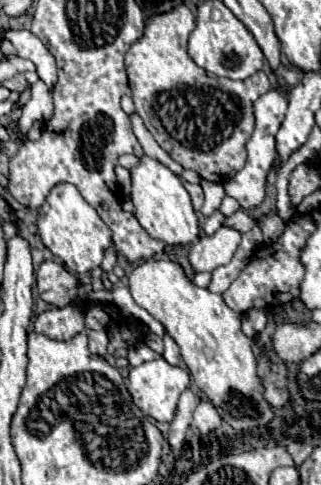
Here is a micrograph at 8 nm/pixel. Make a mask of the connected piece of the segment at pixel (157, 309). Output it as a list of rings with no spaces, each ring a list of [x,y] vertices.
[[[147,260],[145,266],[137,266],[129,276],[129,290],[133,300],[143,306],[151,316],[155,316],[171,334],[171,338],[179,344],[181,356],[189,368],[191,378],[199,386],[199,390],[211,400],[217,408],[223,422],[227,422],[235,430],[251,430],[257,426],[265,426],[273,420],[273,408],[263,398],[263,384],[257,374],[257,360],[251,350],[251,338],[247,338],[241,330],[241,316],[233,312],[219,294],[209,292],[207,288],[197,288],[183,272],[177,262],[167,260]]]

